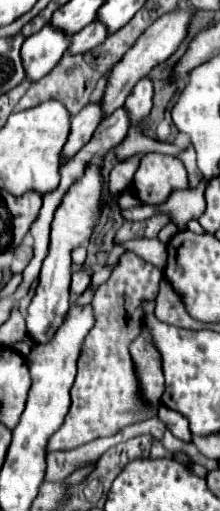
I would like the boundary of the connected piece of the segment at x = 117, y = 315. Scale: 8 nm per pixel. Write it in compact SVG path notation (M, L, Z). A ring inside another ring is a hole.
M126 251L120 257L120 267L96 291L92 299L94 327L84 339L78 357L78 375L72 387L72 405L62 423L62 427L50 437L48 451L64 451L84 445L98 437L116 435L120 429L152 419L158 415L158 407L144 399L142 387L134 373L134 363L130 357L130 343L136 333L140 333L144 323L144 313L140 301L154 299L158 295L162 271L142 257Z

